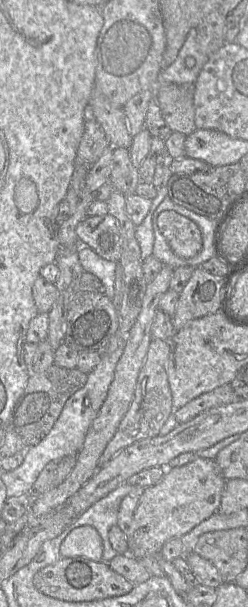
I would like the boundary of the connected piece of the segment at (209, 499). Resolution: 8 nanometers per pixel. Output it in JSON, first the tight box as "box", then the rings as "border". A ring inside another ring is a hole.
{"box":[133,457,226,576],"border":[[[197,457],[181,467],[168,467],[163,478],[154,486],[144,488],[133,517],[133,557],[152,576],[165,573],[158,564],[163,545],[170,539],[181,538],[204,520],[215,514],[221,504],[226,479],[214,460]]]}

